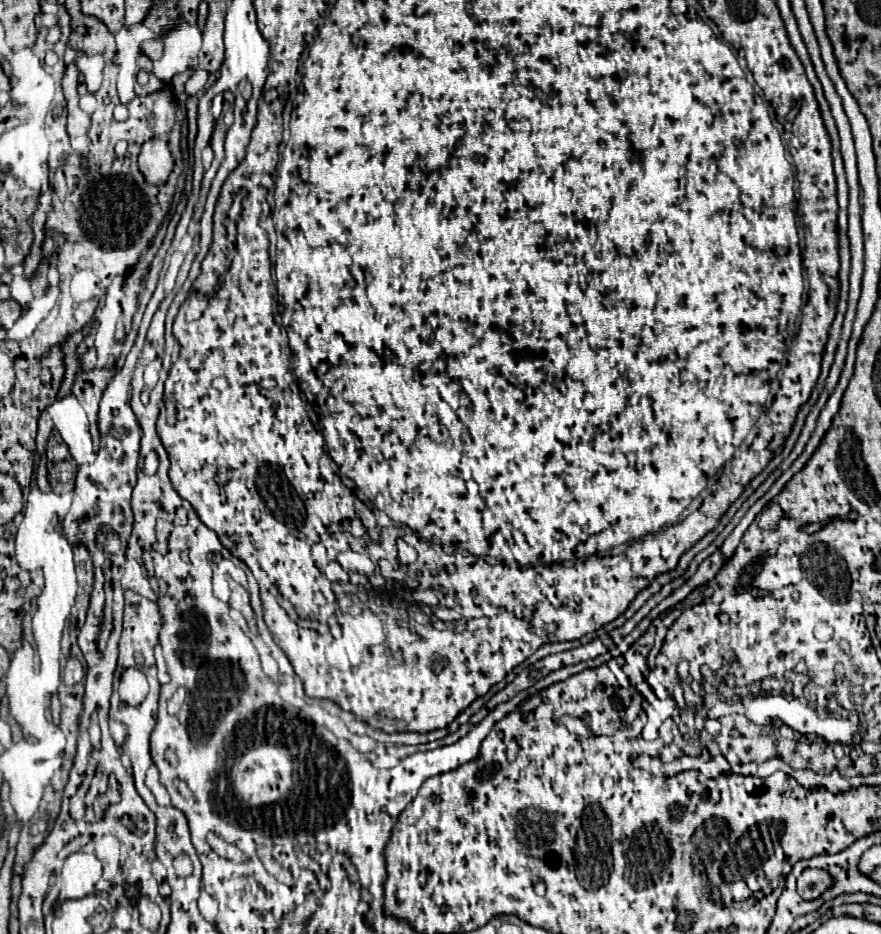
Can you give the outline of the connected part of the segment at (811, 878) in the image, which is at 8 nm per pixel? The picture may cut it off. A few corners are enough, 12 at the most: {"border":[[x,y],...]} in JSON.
{"border":[[806,869],[798,877],[798,893],[806,901],[832,887],[824,869]]}

